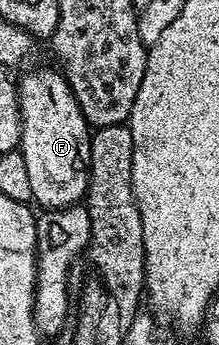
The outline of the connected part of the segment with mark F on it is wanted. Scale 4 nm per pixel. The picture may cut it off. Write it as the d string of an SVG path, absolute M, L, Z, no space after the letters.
M30 70L16 82L22 117L22 135L18 141L18 149L24 156L24 164L30 177L32 199L35 203L39 202L42 210L62 210L65 206L79 205L85 199L90 183L92 127L84 120L84 112L80 112L80 104L66 82L65 74L54 70Z

